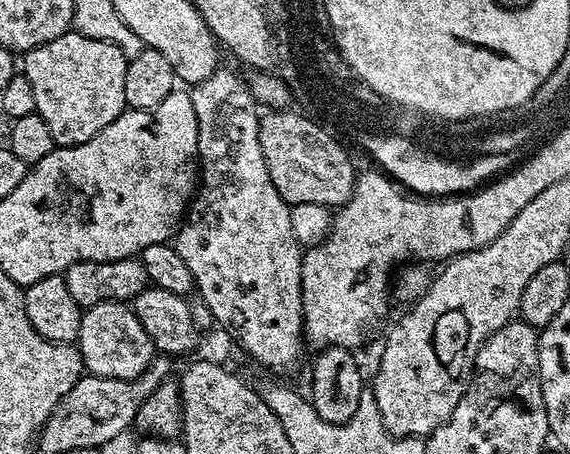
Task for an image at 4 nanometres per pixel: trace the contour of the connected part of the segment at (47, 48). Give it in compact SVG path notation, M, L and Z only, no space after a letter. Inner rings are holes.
M78 32L57 36L57 40L49 40L49 44L41 44L22 55L21 72L29 80L29 88L33 88L35 113L41 116L41 120L45 120L56 147L85 144L93 136L97 136L97 132L101 132L105 124L113 124L113 120L117 120L117 116L128 109L125 100L128 61L127 55L117 44L93 40Z

